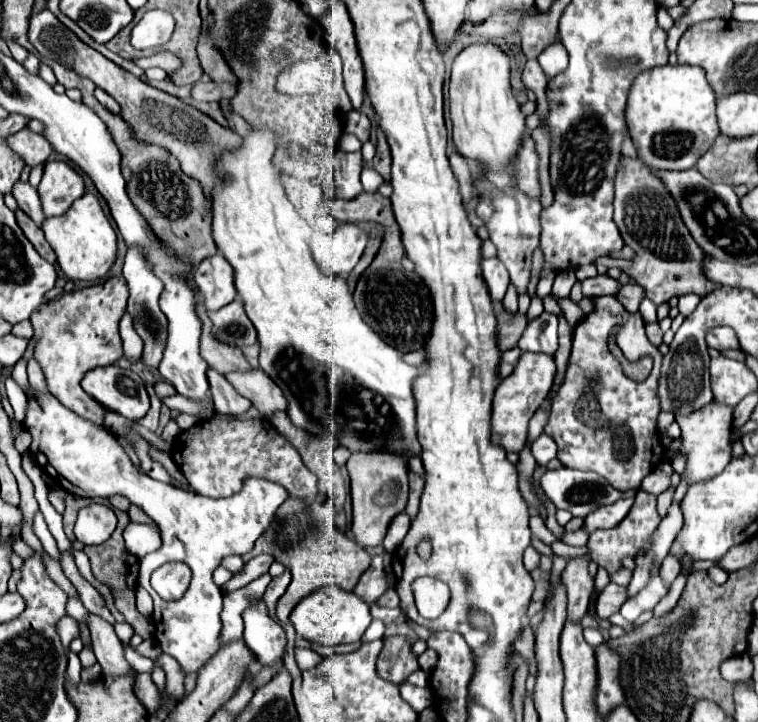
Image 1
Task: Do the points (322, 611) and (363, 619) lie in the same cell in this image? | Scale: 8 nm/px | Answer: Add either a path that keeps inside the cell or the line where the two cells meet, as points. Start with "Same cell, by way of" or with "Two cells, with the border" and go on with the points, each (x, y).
Same cell, by way of (341, 599)

